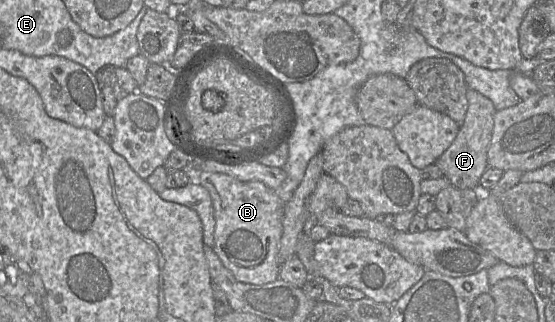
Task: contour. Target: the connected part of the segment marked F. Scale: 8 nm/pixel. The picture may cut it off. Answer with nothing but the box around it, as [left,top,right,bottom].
[434,89,496,189]

